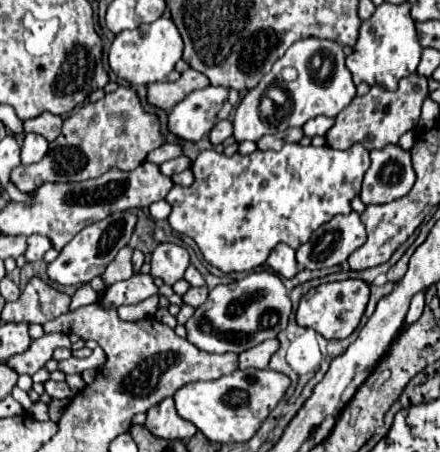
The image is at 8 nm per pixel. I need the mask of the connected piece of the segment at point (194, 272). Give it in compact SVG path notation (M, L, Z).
M190 265L190 267L186 269L184 279L186 279L192 287L202 287L202 285L204 285L204 277L200 275L200 271L198 271L194 265Z

